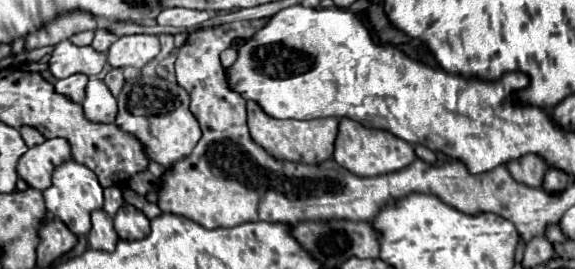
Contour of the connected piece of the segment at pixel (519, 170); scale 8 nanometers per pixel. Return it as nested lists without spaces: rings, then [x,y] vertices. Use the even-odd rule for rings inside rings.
[[[525,155],[511,163],[507,163],[507,171],[517,183],[523,183],[527,187],[541,187],[543,175],[547,171],[547,165],[537,155]]]

